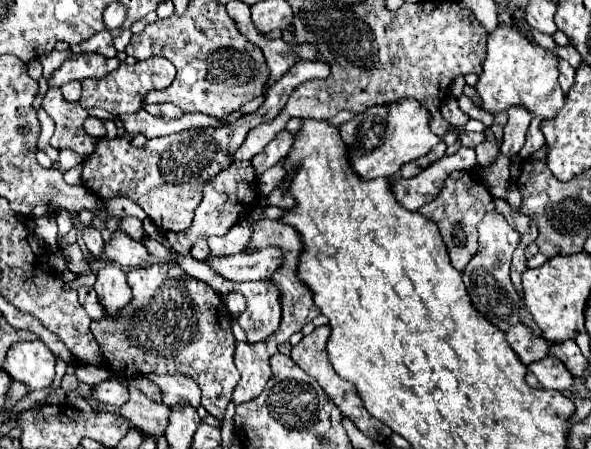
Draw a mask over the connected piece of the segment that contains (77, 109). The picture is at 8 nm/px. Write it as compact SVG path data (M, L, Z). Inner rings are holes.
M48 89L42 99L42 109L52 117L56 129L50 139L50 145L56 149L72 149L82 157L88 157L96 151L96 137L90 137L84 131L84 121L88 113L78 103L64 103L60 89Z

